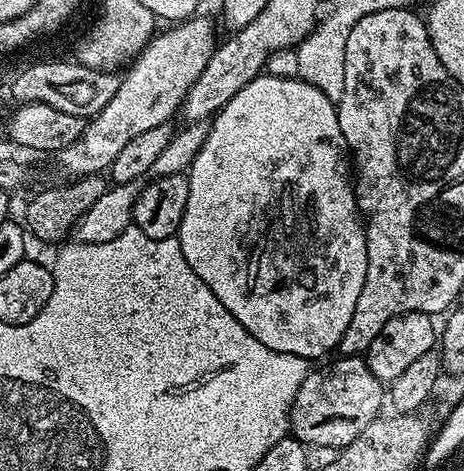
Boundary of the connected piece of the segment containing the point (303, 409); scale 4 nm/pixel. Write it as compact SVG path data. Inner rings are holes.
M342 356L339 359L331 364L330 374L326 370L311 369L296 392L290 412L290 430L293 437L303 443L344 448L383 413L384 384L372 376L365 357Z

